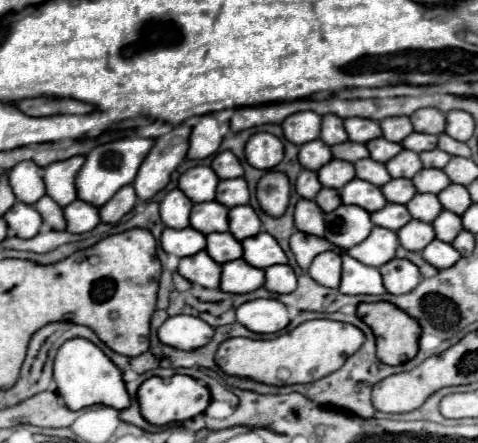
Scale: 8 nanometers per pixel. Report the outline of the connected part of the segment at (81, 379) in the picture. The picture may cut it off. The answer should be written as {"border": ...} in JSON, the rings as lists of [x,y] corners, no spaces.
{"border":[[[85,338],[67,340],[59,348],[53,364],[53,378],[57,382],[57,394],[65,400],[69,410],[81,410],[95,404],[111,406],[115,410],[125,410],[129,406],[129,394],[119,368],[101,352],[101,348]]]}

